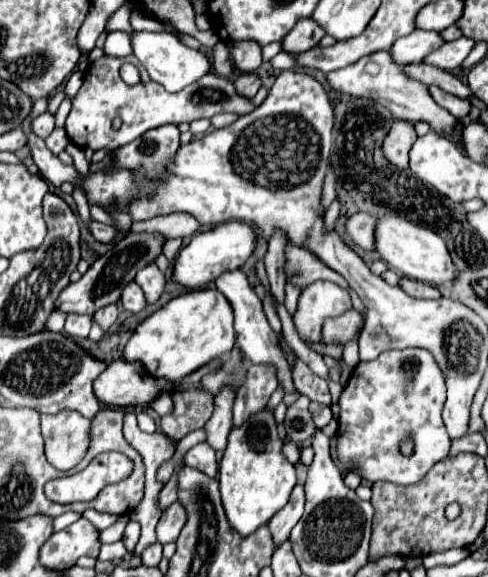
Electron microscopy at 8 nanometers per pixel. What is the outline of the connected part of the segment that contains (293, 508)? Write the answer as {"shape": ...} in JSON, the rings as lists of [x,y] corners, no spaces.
{"shape":[[[297,483],[291,497],[289,497],[289,501],[287,501],[287,505],[273,517],[273,521],[269,521],[273,539],[275,539],[277,545],[281,545],[281,541],[285,541],[289,537],[291,529],[301,519],[303,505],[305,505],[305,491],[303,491],[303,485]]]}

